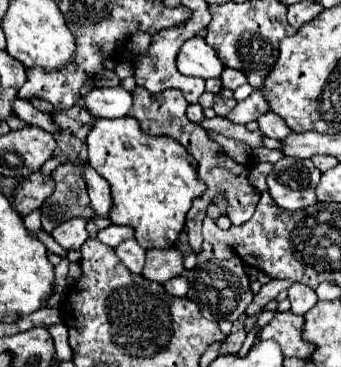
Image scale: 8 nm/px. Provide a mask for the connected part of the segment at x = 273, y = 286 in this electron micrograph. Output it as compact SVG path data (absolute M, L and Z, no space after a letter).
M270 280L268 284L264 284L262 290L254 296L254 300L252 300L252 304L248 306L246 314L256 314L256 312L260 312L260 310L262 310L270 300L274 300L286 286L290 286L290 280Z

